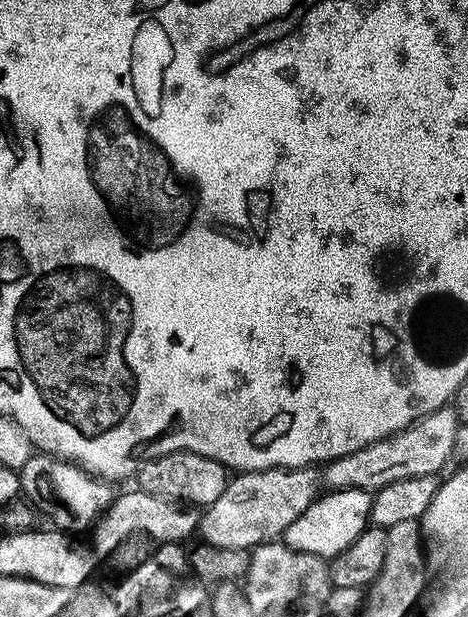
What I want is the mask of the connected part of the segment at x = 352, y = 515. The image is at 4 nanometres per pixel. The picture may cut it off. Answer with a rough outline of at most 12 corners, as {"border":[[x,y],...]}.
{"border":[[373,494],[315,497],[285,530],[299,552],[331,559],[370,525]]}

